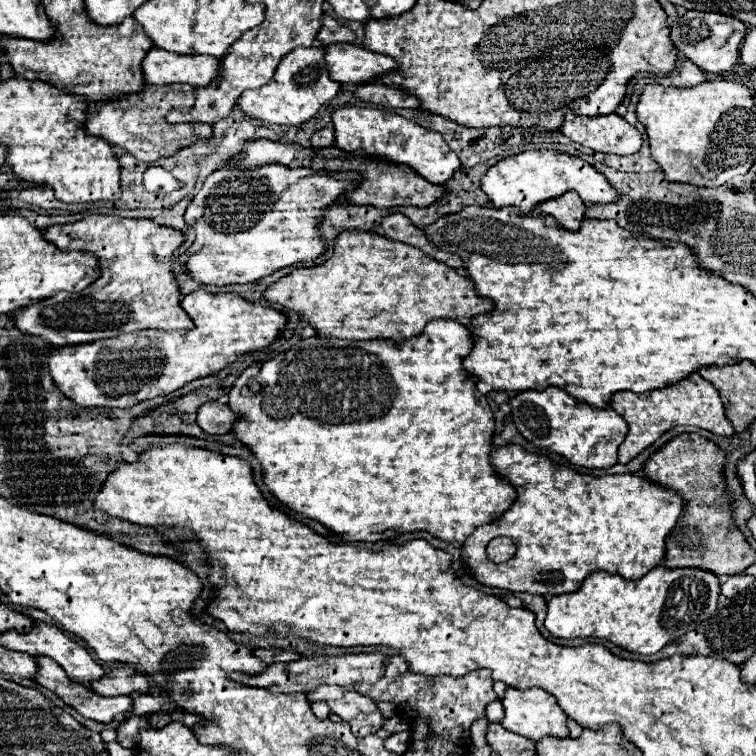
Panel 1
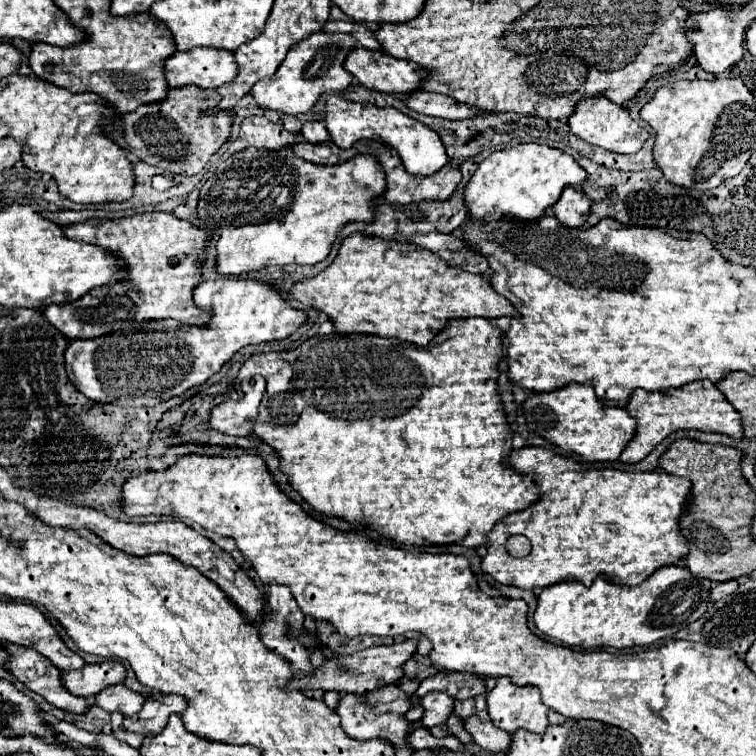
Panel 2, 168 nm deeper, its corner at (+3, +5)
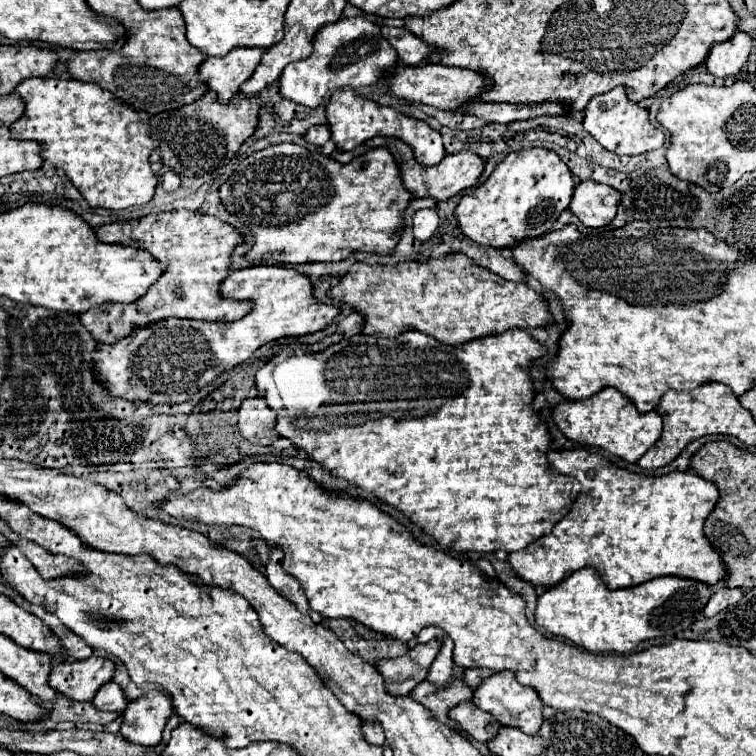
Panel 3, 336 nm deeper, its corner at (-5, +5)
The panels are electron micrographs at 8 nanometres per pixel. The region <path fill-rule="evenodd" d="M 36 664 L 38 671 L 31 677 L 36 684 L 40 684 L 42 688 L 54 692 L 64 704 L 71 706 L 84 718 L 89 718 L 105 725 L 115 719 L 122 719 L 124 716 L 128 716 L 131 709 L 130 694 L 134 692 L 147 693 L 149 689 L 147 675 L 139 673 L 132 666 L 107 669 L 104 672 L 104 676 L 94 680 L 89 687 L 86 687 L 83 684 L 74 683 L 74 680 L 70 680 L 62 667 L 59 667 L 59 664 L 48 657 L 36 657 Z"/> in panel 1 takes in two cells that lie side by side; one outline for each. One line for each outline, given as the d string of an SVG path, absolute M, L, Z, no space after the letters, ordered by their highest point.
M36 657L36 664L38 666L38 671L31 677L32 680L36 682L36 684L40 684L42 688L54 692L58 698L61 698L64 704L71 706L84 718L89 718L90 720L95 720L96 722L106 725L115 719L122 719L124 716L128 716L130 713L130 695L106 697L101 696L101 694L96 694L96 692L92 692L90 687L74 683L74 680L70 680L62 667L59 667L59 664L55 663L54 660L51 660L48 657Z
M128 666L105 670L104 676L98 678L98 680L94 680L89 687L96 694L114 697L130 695L134 692L147 693L149 683L147 681L147 675L139 673L132 666Z

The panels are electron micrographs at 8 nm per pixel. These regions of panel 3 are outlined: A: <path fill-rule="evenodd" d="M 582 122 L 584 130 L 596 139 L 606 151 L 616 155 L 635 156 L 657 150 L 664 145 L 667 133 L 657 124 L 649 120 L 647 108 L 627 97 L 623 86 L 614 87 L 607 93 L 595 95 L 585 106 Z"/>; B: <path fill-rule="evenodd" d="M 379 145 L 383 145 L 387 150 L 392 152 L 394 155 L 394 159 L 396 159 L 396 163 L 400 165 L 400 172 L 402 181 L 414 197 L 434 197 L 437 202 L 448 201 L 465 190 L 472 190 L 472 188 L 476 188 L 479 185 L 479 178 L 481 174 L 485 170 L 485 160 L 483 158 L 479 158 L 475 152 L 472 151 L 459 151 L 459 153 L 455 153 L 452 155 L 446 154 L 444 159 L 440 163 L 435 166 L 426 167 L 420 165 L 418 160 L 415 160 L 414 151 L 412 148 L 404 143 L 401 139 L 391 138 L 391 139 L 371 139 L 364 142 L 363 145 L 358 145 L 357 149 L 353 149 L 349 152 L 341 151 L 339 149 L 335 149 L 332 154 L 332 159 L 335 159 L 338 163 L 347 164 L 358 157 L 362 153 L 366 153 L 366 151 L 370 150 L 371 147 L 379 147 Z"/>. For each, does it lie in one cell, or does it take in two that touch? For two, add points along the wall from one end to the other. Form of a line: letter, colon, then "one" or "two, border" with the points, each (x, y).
A: one
B: one

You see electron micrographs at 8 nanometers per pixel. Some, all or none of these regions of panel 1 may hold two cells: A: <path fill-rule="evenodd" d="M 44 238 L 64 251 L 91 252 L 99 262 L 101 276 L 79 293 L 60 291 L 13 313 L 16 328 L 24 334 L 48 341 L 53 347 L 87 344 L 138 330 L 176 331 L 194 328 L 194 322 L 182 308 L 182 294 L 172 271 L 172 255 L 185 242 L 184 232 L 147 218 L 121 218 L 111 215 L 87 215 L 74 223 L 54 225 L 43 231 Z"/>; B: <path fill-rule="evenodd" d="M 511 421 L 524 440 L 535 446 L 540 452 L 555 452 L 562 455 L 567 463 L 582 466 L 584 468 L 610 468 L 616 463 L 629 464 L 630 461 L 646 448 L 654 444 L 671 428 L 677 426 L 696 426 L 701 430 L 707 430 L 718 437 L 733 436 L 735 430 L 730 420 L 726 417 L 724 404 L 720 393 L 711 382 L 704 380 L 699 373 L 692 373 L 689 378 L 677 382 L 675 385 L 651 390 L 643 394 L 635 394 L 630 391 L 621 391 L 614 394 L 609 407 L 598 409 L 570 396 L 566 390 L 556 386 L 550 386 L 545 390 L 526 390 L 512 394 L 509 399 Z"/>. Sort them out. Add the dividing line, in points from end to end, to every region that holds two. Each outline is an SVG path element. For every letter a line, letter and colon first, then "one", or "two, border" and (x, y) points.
A: one
B: two, border (608, 407), (611, 407), (628, 426), (628, 431), (617, 449), (618, 462)

